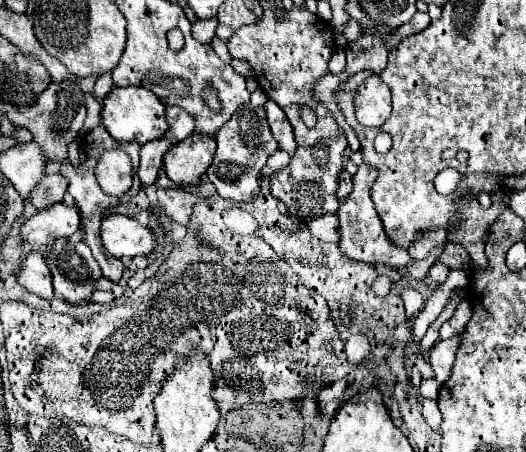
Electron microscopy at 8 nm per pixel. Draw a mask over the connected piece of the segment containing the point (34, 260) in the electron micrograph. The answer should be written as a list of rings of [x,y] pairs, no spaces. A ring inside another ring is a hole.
[[[31,251],[23,265],[17,269],[17,281],[31,293],[43,297],[43,299],[53,299],[53,285],[51,285],[51,271],[47,269],[43,255],[37,251]]]

